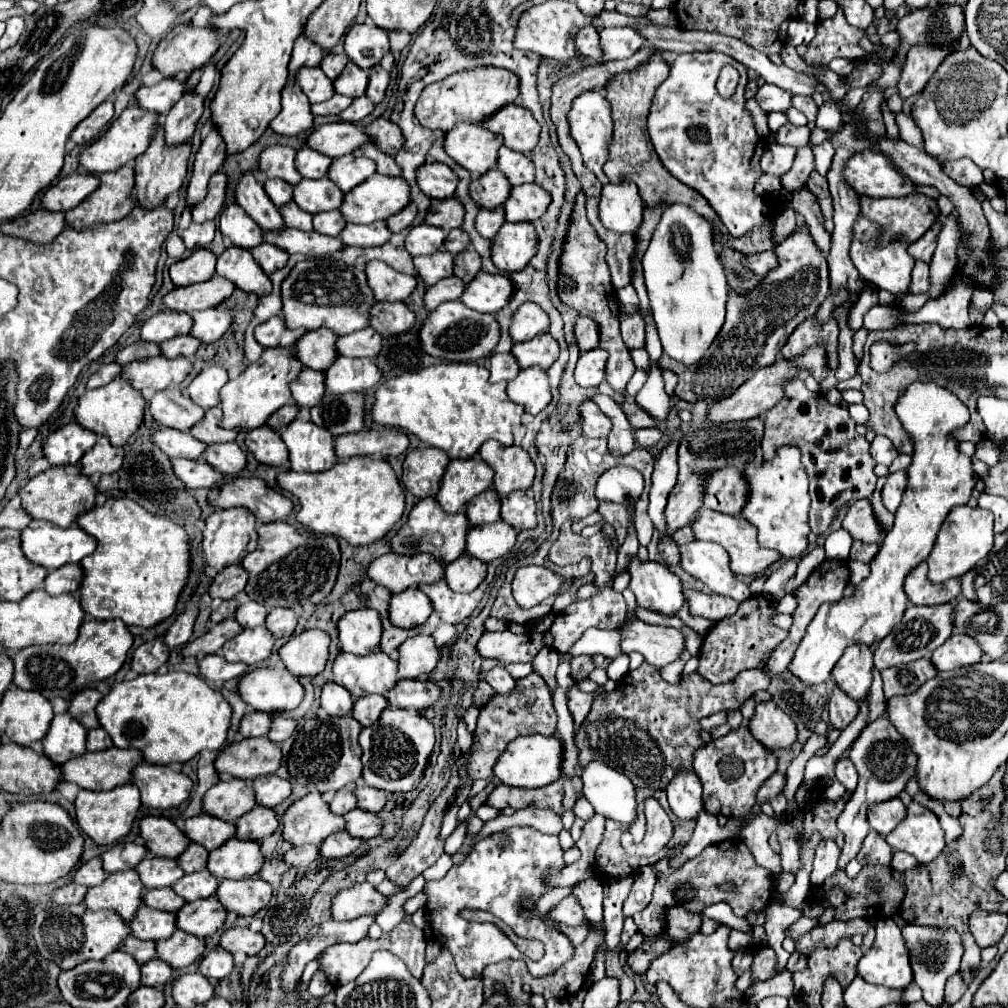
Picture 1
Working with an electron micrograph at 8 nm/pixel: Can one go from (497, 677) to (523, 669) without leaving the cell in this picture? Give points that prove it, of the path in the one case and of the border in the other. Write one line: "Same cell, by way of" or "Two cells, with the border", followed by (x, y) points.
Two cells, with the border (489, 667), (504, 667), (504, 669), (506, 669), (506, 671), (508, 671), (508, 673), (510, 673), (510, 675), (516, 680)

